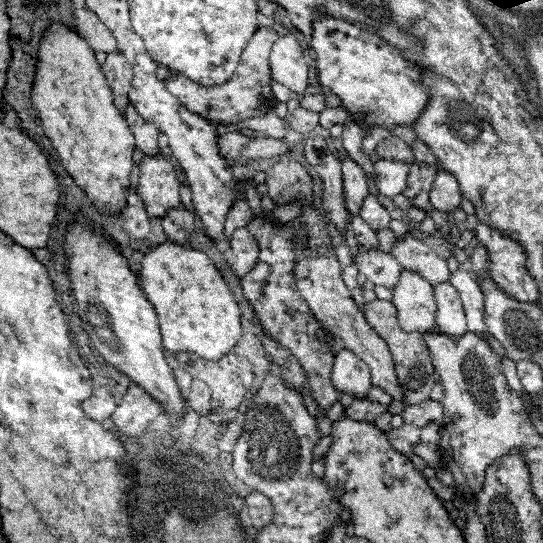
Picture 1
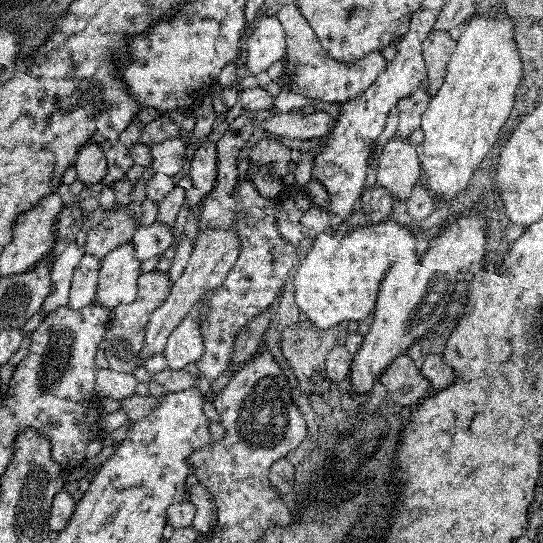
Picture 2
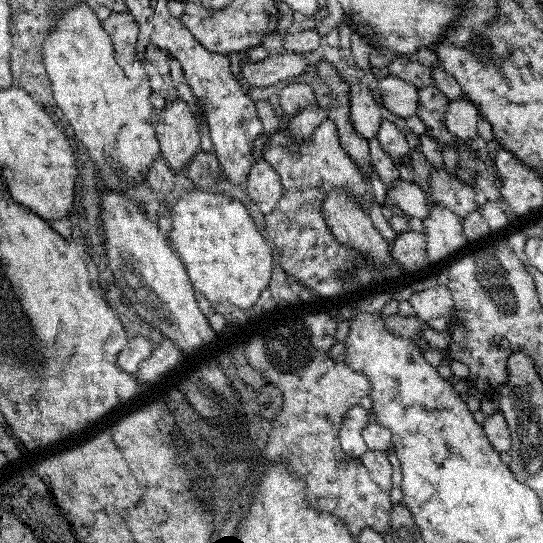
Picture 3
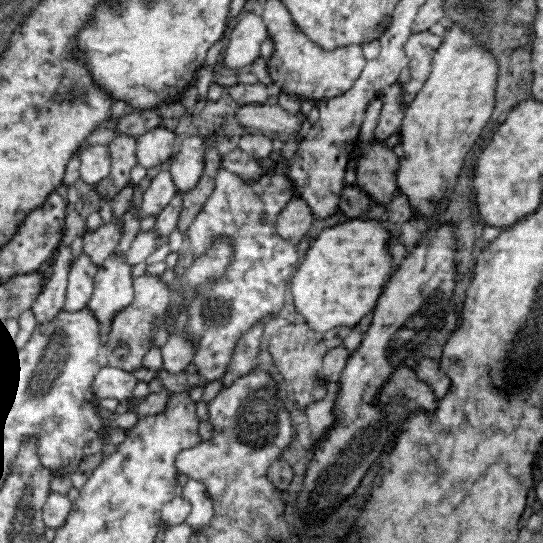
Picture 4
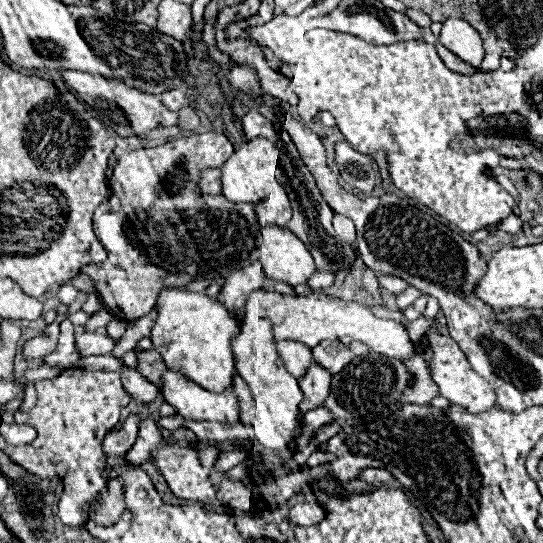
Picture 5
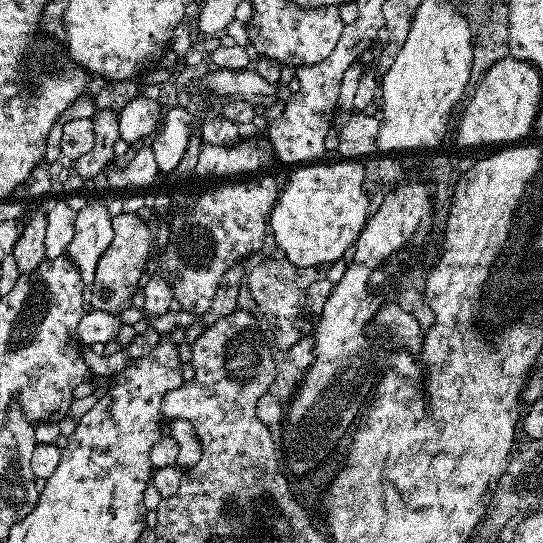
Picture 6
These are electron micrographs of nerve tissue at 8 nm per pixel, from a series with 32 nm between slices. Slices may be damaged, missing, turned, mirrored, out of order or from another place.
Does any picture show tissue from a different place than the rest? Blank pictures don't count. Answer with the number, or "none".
5

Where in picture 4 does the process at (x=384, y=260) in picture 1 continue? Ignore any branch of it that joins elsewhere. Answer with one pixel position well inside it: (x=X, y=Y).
(x=146, y=243)

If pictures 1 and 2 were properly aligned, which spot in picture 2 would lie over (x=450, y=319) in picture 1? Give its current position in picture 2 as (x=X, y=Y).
(x=86, y=289)

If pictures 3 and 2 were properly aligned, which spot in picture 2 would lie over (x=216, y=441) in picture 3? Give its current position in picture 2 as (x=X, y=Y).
(x=340, y=509)

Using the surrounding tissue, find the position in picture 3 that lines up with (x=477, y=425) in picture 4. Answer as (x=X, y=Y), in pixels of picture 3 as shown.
(x=92, y=402)

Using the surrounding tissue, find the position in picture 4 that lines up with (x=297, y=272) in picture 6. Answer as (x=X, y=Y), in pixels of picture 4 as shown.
(x=314, y=338)

